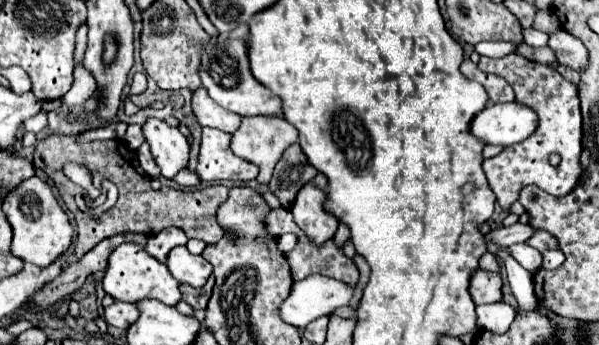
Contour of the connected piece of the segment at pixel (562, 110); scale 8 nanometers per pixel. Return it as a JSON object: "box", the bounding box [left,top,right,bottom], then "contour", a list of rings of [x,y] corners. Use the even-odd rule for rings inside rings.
{"box":[478,53,582,213],"contour":[[[510,53],[502,59],[482,57],[478,63],[480,71],[494,73],[504,77],[514,89],[516,101],[532,107],[538,113],[538,129],[534,135],[524,139],[522,143],[506,147],[500,155],[484,161],[484,173],[492,191],[498,197],[500,207],[510,213],[510,207],[520,197],[520,189],[526,185],[538,185],[550,195],[562,197],[577,185],[580,175],[580,151],[582,151],[582,115],[580,115],[580,99],[574,83],[564,79],[554,67],[534,63],[524,59],[518,53]],[[550,153],[558,153],[562,157],[560,165],[554,169],[548,161]]]}

